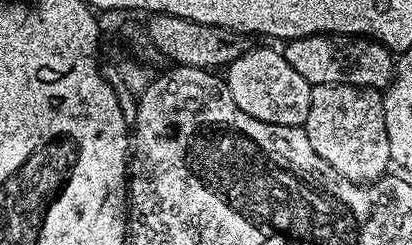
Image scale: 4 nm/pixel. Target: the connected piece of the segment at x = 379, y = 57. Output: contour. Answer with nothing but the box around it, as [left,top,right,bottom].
[281,33,395,91]

